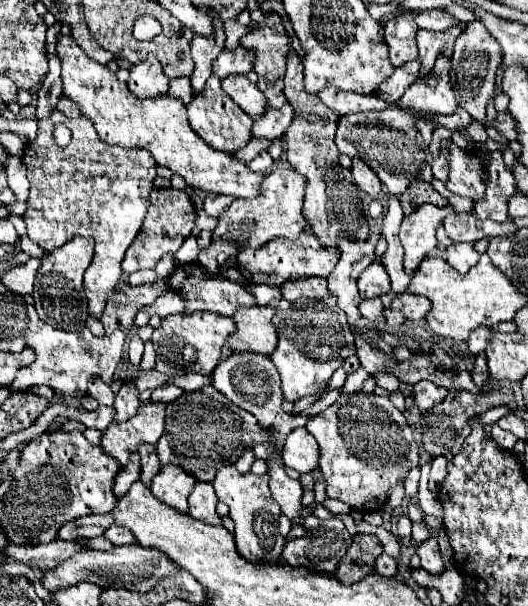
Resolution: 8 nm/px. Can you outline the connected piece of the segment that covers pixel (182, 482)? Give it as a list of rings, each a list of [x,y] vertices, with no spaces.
[[[163,465],[153,477],[149,489],[165,505],[187,513],[187,497],[195,483],[195,477],[189,477],[189,473],[185,473],[179,465]]]

